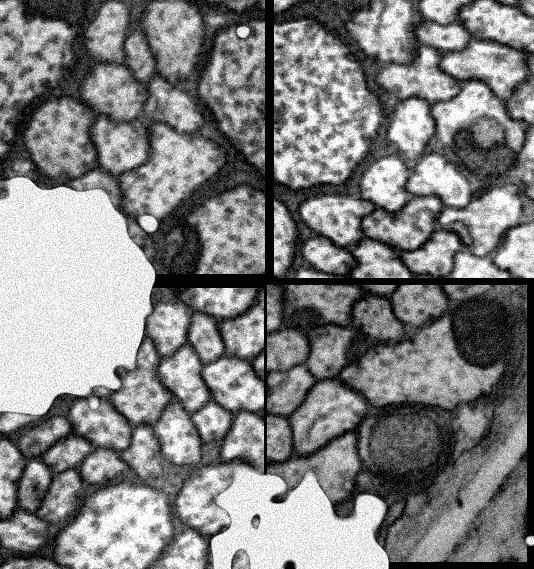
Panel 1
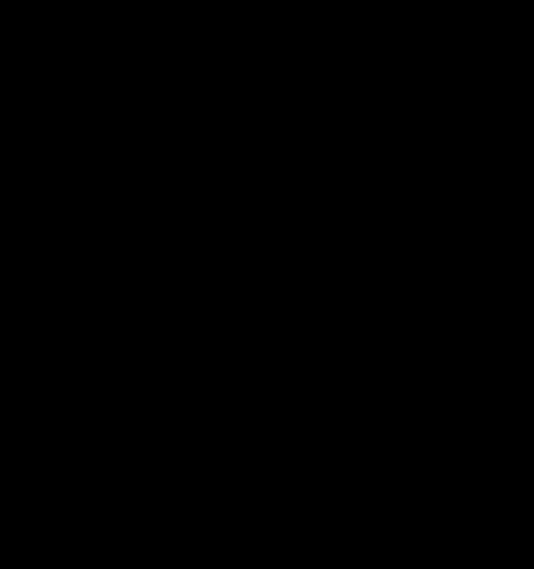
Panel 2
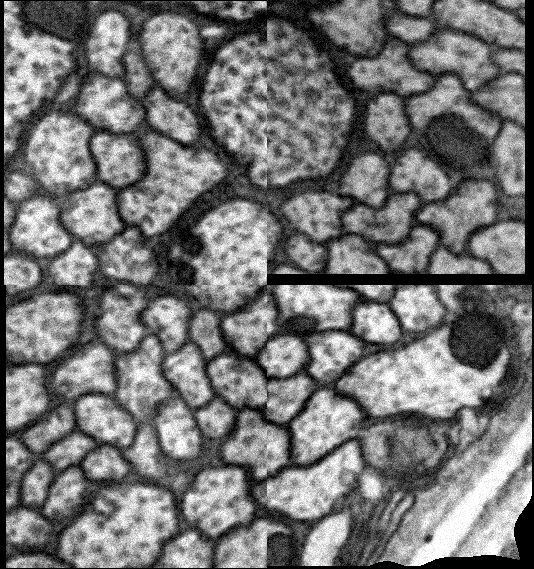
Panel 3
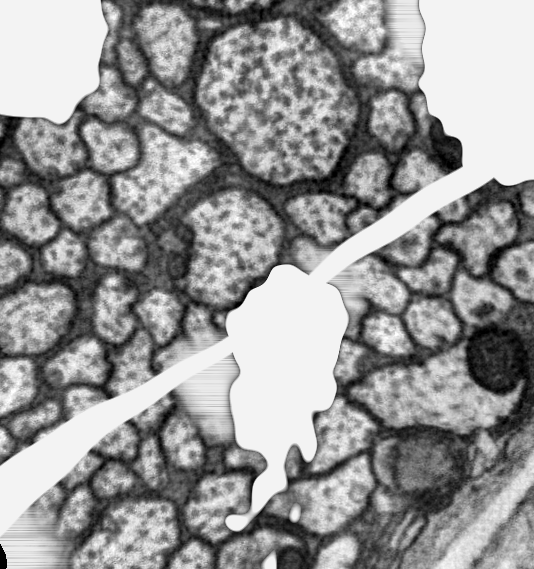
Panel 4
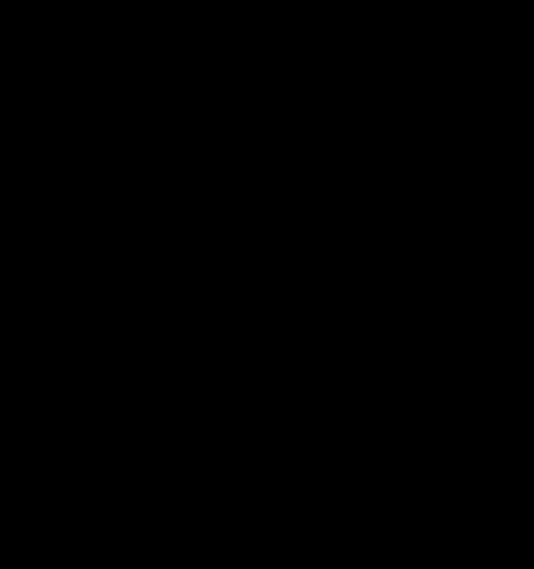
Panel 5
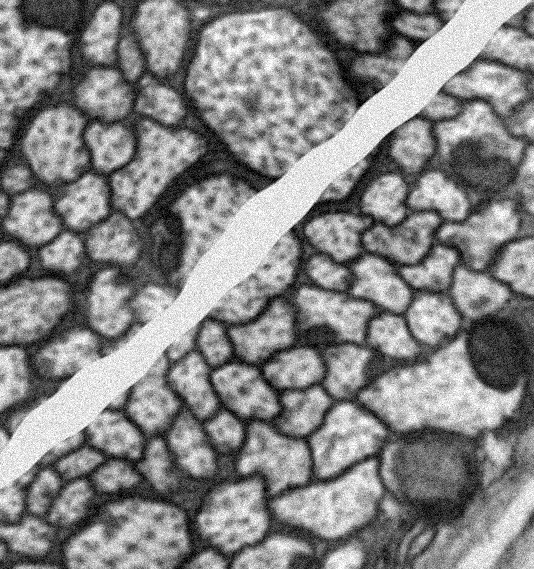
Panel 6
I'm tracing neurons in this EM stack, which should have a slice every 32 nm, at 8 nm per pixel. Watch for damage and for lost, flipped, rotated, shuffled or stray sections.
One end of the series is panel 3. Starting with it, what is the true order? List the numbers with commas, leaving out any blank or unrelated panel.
3, 4, 6, 1

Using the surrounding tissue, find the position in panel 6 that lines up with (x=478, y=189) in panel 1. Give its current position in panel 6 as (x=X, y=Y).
(x=478, y=203)

